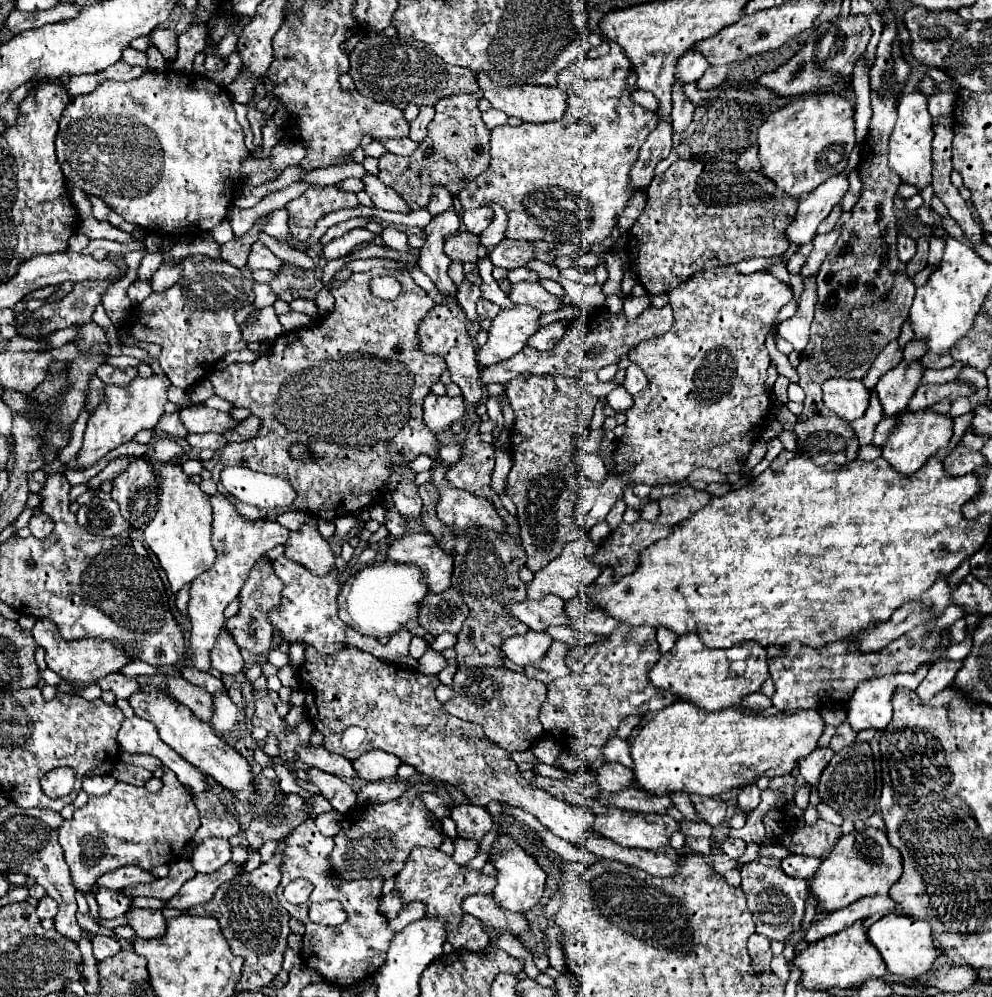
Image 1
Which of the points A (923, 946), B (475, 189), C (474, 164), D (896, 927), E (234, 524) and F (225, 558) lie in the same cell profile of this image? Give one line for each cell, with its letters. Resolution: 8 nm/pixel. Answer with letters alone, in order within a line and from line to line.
A D
B
C
E F

